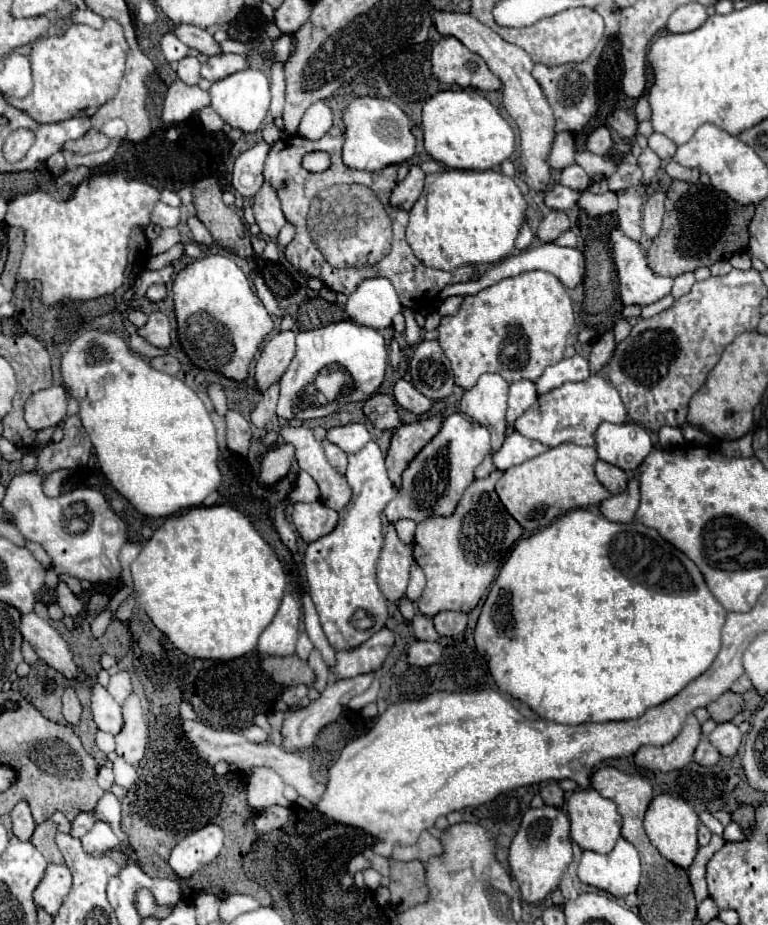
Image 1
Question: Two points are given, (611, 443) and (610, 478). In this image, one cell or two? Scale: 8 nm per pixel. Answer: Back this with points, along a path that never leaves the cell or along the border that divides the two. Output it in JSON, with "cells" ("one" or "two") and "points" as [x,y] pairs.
{"cells":"two","points":[[598,459],[623,469],[629,475]]}

